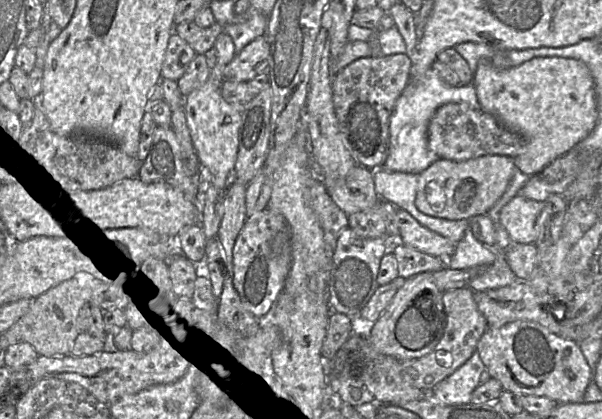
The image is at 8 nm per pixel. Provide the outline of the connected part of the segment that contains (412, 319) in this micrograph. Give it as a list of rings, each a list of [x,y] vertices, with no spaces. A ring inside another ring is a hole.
[[[418,308],[406,310],[398,320],[395,336],[399,343],[406,349],[418,350],[423,348],[431,336],[431,326],[425,320]]]

